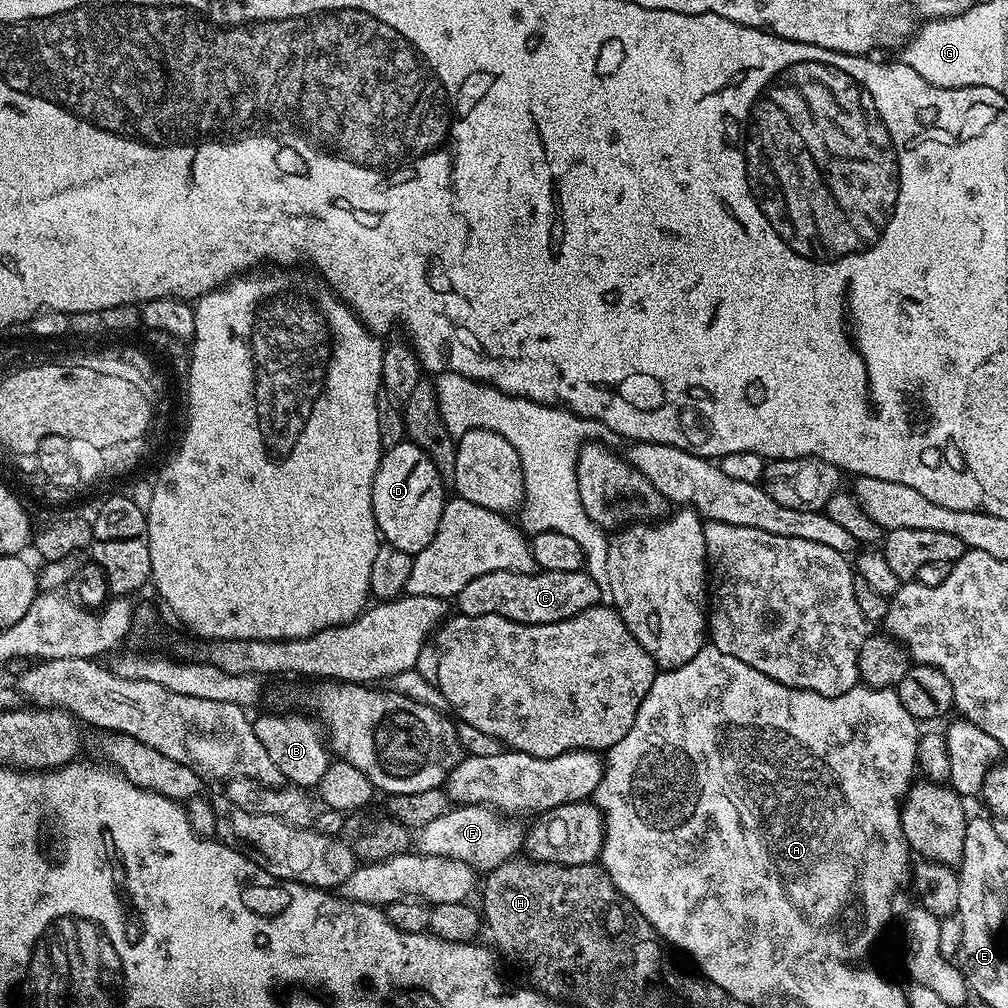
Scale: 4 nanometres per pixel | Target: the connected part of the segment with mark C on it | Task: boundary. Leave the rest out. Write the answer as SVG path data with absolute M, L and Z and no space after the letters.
M498 570L490 574L482 574L466 582L462 590L454 598L454 608L462 616L481 616L482 614L498 614L502 618L510 618L523 624L549 624L562 622L580 614L582 610L597 607L601 603L602 590L594 578L590 578L587 570L578 572L511 572Z

